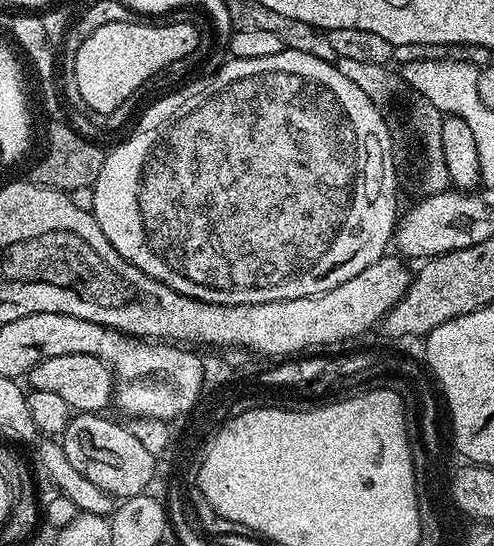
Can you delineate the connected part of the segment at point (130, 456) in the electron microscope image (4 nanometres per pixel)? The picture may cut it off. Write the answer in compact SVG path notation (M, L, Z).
M79 412L72 417L70 424L61 435L65 456L69 456L69 464L73 464L73 468L77 468L77 472L81 472L81 476L85 476L85 480L97 484L97 488L109 492L116 500L132 498L144 493L150 487L147 485L153 480L156 481L157 478L156 455L154 453L151 455L150 448L133 431L126 430L121 423L114 422L111 418L103 417L107 416L99 412Z

